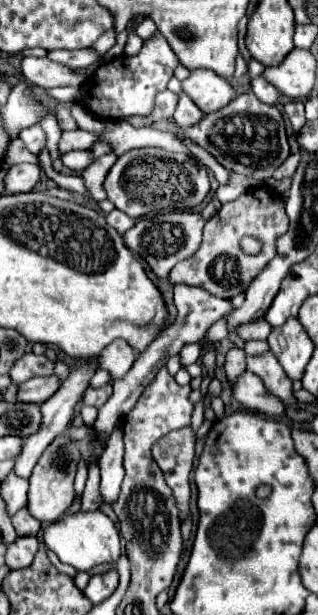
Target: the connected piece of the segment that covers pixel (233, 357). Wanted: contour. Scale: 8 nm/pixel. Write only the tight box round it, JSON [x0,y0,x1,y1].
[225,346,245,382]

